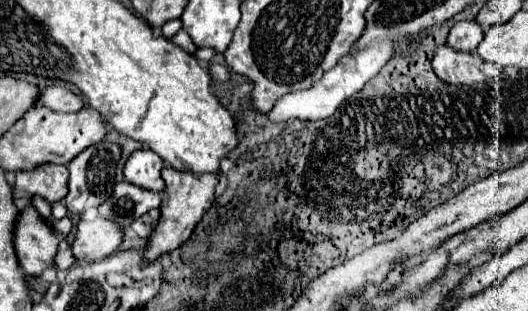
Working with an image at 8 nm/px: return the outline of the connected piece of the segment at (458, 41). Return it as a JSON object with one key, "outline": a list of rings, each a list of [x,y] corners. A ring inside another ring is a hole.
{"outline":[[[458,22],[448,34],[448,46],[460,52],[476,52],[478,42],[482,40],[482,28],[476,22]]]}

